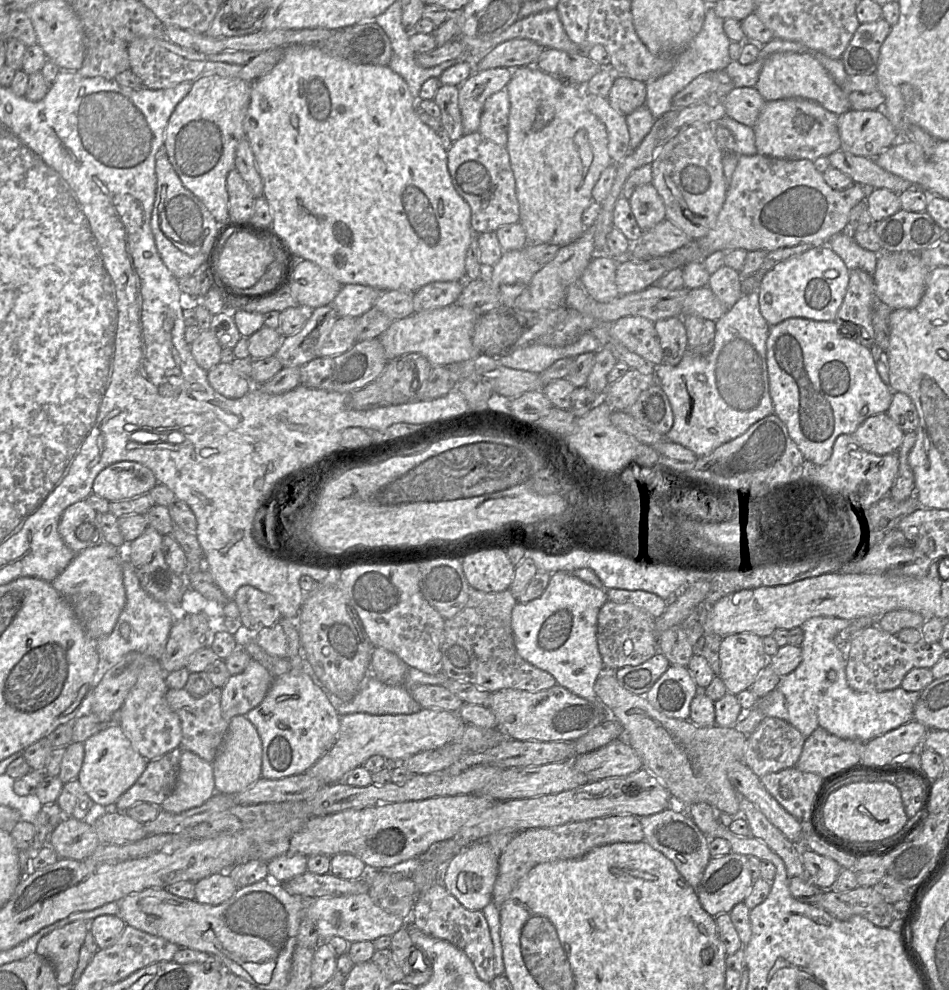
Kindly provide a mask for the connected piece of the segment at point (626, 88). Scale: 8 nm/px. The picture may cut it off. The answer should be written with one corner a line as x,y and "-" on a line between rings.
617,76
607,98
613,107
627,116
645,105
646,84
625,76

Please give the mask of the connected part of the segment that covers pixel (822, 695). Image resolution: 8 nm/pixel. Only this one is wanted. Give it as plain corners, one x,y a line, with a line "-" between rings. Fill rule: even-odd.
813,617
804,622
800,626
804,632
800,665
783,676
772,692
758,699
755,707
745,711
735,727
745,735
750,735
765,718
777,717
793,725
805,738
822,727
843,739
869,742
912,721
921,691
906,691
897,687
883,692
860,693
848,685
846,666
849,646
838,647
835,637
851,623
851,620
836,617
-
830,670
837,673
834,682
827,679

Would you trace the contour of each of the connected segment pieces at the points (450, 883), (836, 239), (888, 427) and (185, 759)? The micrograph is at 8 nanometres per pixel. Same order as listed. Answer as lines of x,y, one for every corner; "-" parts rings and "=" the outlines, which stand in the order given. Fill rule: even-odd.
475,841
464,847
443,868
441,884
469,910
482,910
492,901
492,892
498,875
499,858
492,846
=
846,230
832,236
827,245
842,259
849,270
861,269
874,275
878,253
859,246
850,231
=
885,412
867,418
852,436
864,450
885,455
898,450
904,434
905,432
=
183,750
176,786
161,804
161,810
181,813
202,805
215,792
213,764
189,750

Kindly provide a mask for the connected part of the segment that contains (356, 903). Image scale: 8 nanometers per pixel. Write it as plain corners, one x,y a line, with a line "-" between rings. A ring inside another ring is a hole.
368,893
307,900
304,917
315,923
322,941
338,936
350,944
359,941
373,942
381,936
392,936
409,921
384,911
372,901

